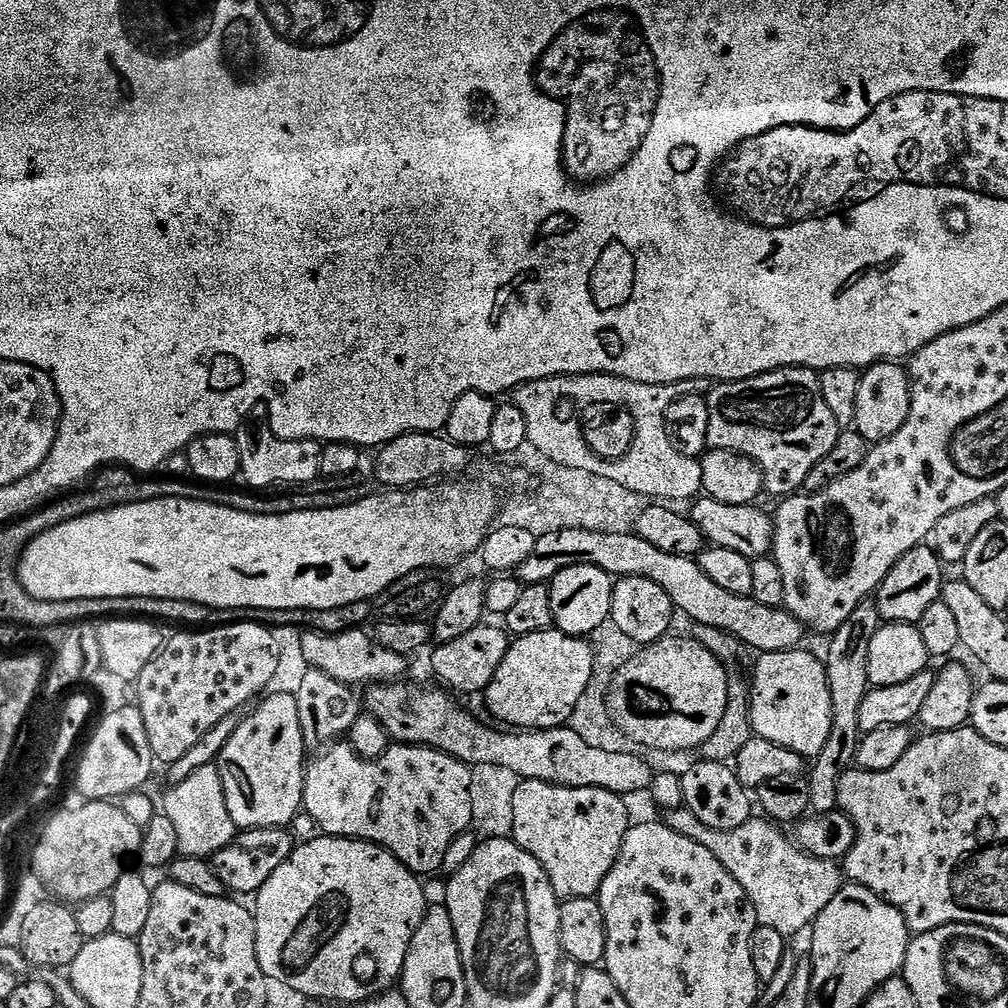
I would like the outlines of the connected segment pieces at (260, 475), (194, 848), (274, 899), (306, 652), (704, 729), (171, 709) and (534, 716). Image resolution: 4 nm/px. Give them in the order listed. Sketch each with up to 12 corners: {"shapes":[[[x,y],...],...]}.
{"shapes":[[[267,427],[234,433],[252,490],[318,480],[321,445]],[[199,766],[162,812],[179,855],[210,858],[236,837],[222,774]],[[317,835],[255,893],[265,976],[357,1006],[399,981],[425,885]],[[363,627],[305,631],[305,665],[349,686],[405,675],[408,660]],[[691,635],[643,645],[605,704],[638,745],[697,749],[724,661]],[[263,624],[180,630],[134,681],[161,765],[269,687]],[[515,637],[482,699],[501,725],[565,727],[587,639]]]}

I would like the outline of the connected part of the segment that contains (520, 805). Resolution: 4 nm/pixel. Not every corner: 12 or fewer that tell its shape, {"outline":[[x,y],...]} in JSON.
{"outline":[[520,780],[511,839],[561,898],[595,897],[625,797]]}

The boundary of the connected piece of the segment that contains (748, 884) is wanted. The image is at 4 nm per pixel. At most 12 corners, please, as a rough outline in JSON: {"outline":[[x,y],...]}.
{"outline":[[665,809],[746,890],[757,923],[805,931],[844,885],[763,817],[733,830]]}

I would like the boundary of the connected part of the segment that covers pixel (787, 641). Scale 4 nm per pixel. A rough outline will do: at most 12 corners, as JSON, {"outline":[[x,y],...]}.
{"outline":[[627,533],[538,536],[521,585],[562,569],[650,578],[692,624],[753,653],[801,647],[806,625],[781,606],[722,590],[691,556]]}

